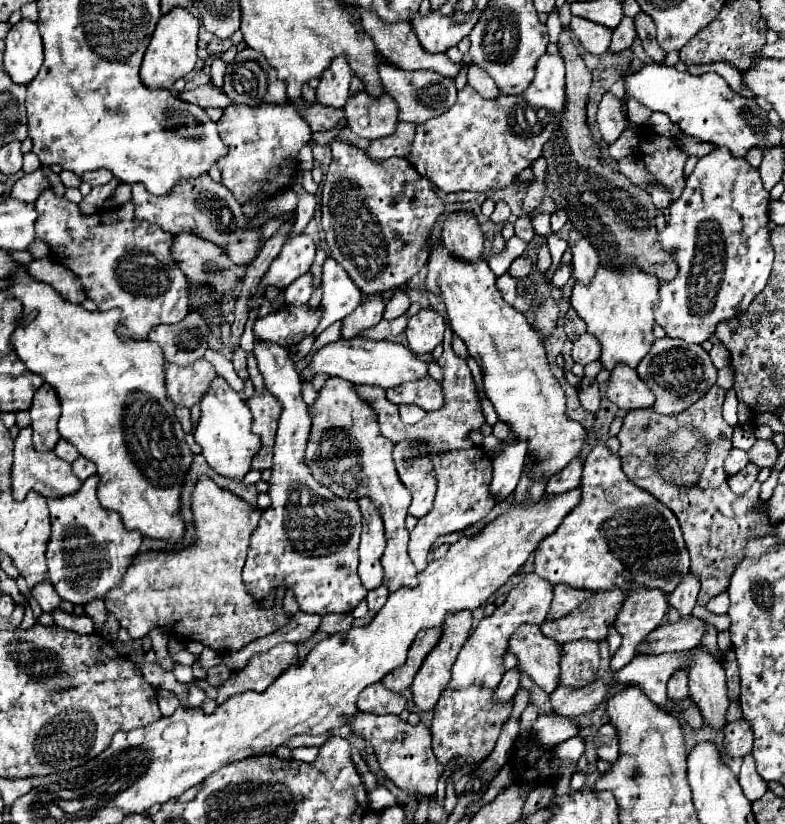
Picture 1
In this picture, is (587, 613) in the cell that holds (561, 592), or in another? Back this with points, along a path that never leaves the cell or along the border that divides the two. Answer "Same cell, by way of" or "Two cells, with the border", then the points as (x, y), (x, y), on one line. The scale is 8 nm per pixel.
Two cells, with the border (546, 620), (562, 619), (573, 609), (580, 606), (581, 603), (588, 601), (592, 597), (592, 592)

